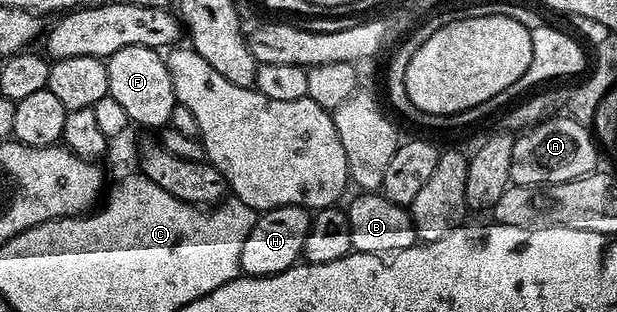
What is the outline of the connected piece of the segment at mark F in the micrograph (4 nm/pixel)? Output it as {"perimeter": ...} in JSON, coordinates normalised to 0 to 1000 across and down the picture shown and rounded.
{"perimeter":[[[201,151],[175,186],[172,224],[178,282],[175,308],[188,317],[188,330],[194,330],[201,356],[207,356],[212,394],[251,420],[274,404],[279,343],[285,327],[279,253],[272,240],[272,215],[258,160],[240,151]]]}

